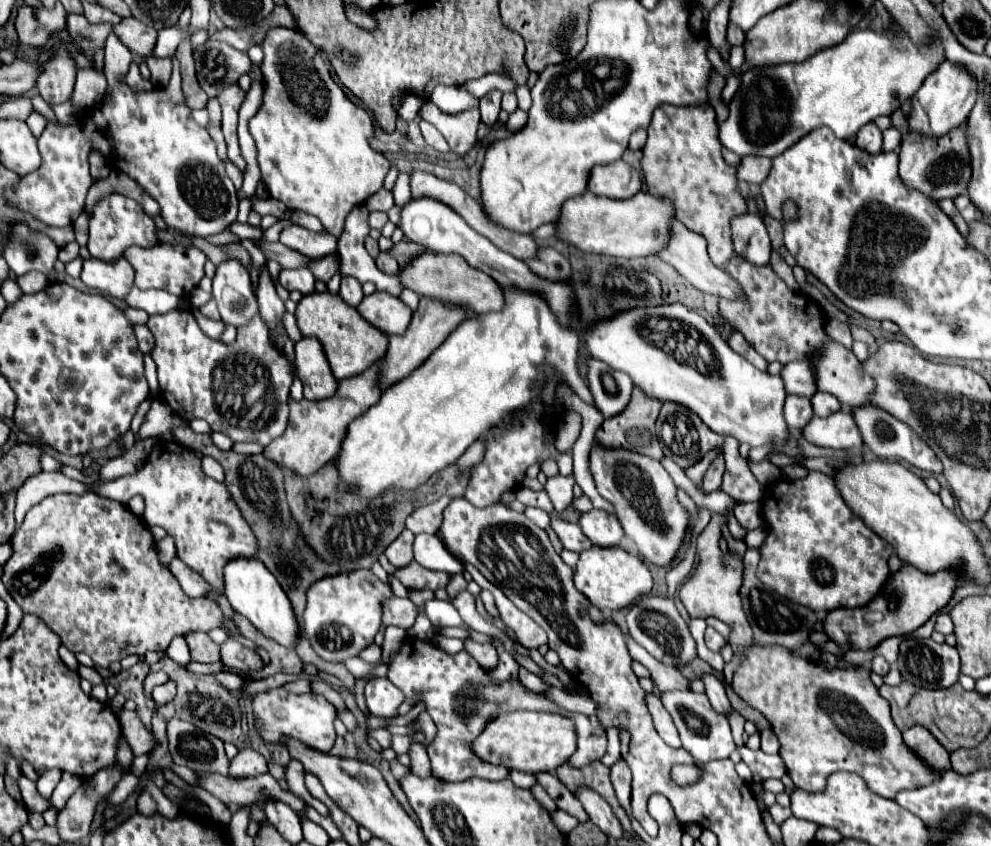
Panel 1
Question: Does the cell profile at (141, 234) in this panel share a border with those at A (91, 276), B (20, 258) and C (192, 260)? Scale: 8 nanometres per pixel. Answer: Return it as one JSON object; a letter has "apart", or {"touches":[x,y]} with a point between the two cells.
{"A":{"touches":[105,261]},"B":"apart","C":{"touches":[139,246]}}

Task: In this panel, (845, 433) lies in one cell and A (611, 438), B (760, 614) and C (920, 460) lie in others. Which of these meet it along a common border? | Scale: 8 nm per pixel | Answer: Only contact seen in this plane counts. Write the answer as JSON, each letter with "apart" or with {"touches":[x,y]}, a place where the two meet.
{"A":"apart","B":"apart","C":{"touches":[858,428]}}

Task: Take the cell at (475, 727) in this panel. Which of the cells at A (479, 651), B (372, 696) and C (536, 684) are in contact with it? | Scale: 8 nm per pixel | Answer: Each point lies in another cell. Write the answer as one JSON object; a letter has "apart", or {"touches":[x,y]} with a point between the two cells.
{"A":{"touches":[476,661]},"B":{"touches":[396,686]},"C":{"touches":[528,688]}}

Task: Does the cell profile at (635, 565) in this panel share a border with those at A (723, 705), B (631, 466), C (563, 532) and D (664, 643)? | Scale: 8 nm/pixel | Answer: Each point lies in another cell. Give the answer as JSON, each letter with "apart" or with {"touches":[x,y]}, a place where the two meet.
{"A":"apart","B":{"touches":[642,558]},"C":{"touches":[586,549]},"D":{"touches":[638,599]}}

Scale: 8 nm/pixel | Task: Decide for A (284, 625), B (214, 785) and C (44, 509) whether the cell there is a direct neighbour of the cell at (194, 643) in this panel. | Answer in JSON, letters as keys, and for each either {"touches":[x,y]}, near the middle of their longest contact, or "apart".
{"A":"apart","B":"apart","C":{"touches":[195,631]}}

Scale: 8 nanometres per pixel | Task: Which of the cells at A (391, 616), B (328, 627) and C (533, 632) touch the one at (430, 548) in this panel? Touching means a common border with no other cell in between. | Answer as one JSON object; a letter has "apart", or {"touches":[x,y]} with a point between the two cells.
{"A":"apart","B":"apart","C":{"touches":[460,561]}}

